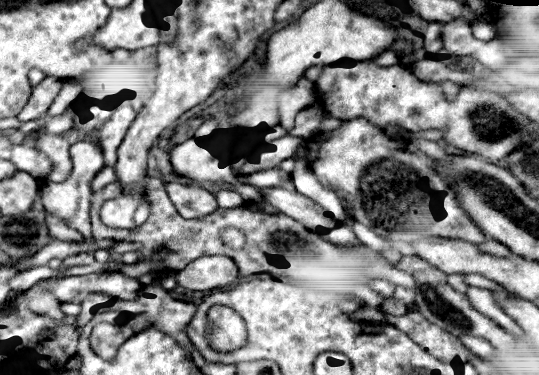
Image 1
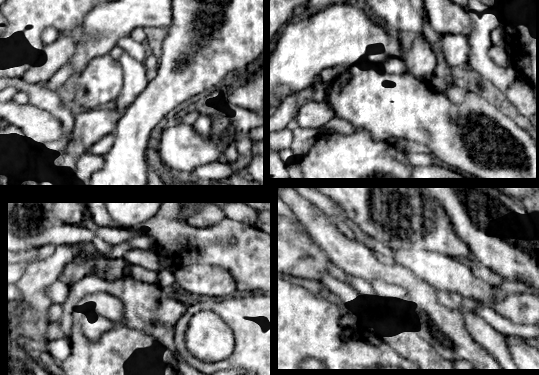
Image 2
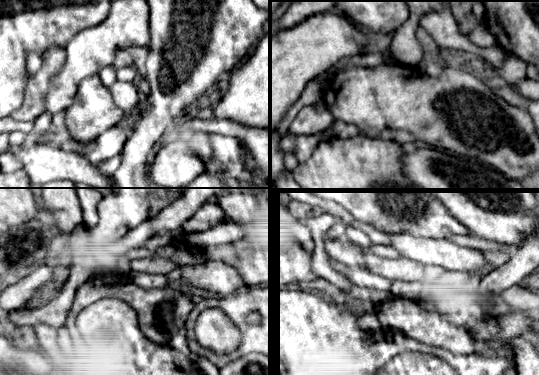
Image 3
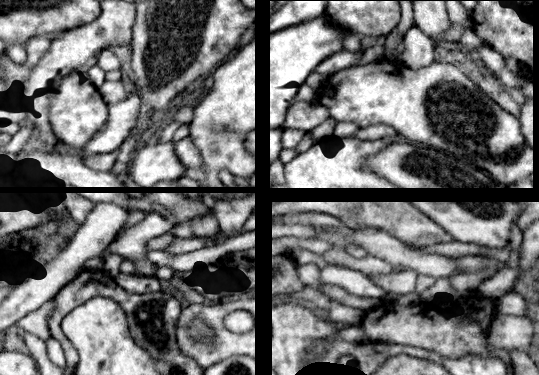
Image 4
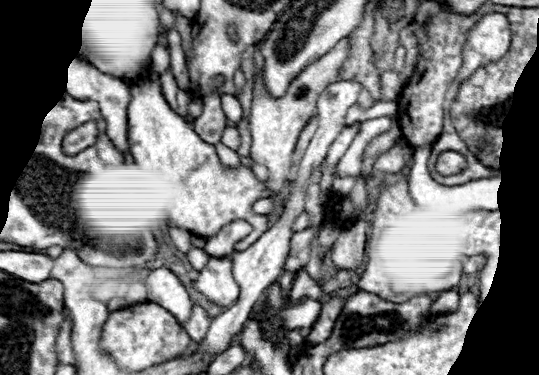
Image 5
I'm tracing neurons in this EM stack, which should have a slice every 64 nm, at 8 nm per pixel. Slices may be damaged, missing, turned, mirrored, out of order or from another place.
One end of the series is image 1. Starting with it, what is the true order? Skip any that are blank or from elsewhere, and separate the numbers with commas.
1, 2, 3, 4, 5

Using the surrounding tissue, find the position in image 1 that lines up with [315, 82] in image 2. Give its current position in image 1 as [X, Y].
[304, 86]

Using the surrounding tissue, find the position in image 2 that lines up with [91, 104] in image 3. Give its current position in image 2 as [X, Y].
[100, 76]

